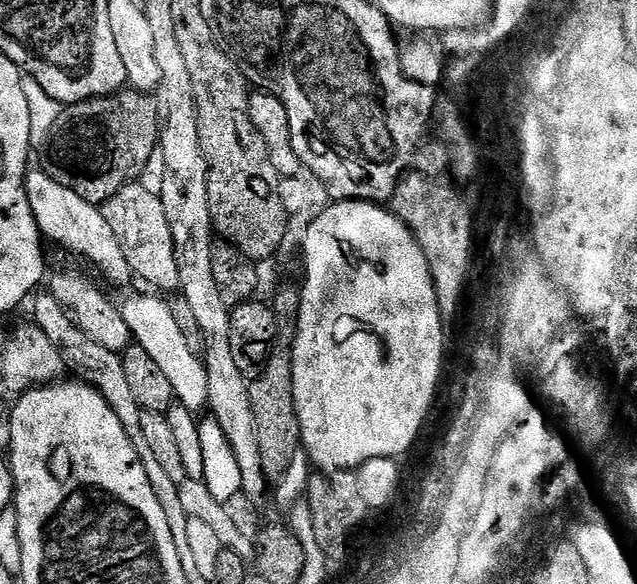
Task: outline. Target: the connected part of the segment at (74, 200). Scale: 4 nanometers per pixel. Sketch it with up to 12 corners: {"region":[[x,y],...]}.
{"region":[[41,170],[24,189],[39,233],[108,279],[128,258],[97,203]]}

